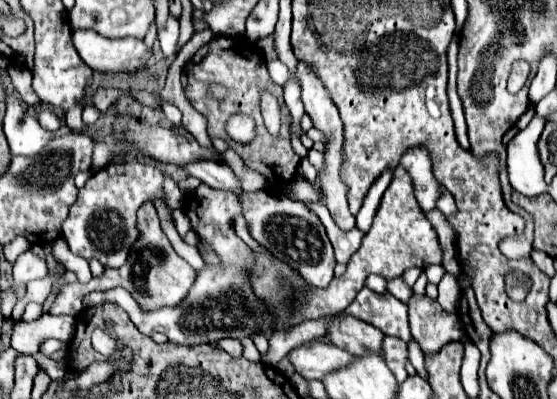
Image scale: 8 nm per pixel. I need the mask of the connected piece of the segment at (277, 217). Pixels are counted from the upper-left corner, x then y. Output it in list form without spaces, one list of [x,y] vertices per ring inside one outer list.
[[[245,192],[239,194],[239,204],[243,208],[243,216],[247,220],[249,234],[277,260],[285,262],[293,270],[297,270],[309,284],[317,288],[329,286],[335,268],[333,246],[325,234],[325,226],[311,212],[303,202],[289,200],[287,196],[279,194],[273,196],[269,192]]]

